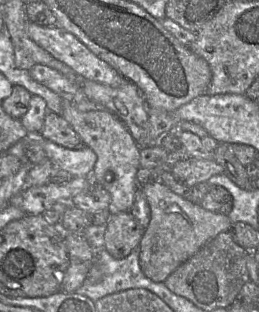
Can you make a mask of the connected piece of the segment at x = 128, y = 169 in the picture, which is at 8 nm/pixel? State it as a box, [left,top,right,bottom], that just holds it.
[61,103,141,212]

